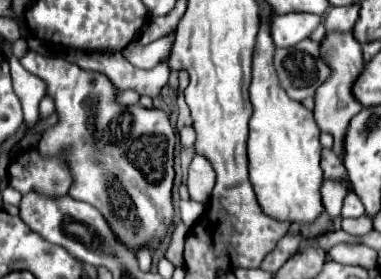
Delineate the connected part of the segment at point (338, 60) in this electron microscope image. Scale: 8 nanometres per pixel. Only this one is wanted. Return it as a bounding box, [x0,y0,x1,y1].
[314,31,364,159]

